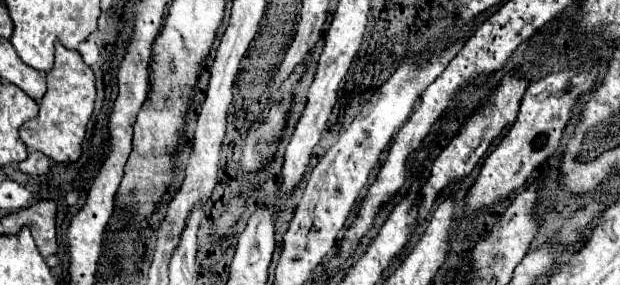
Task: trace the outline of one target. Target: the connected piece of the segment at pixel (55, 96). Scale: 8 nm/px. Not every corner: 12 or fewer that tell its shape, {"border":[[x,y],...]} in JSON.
{"border":[[56,43],[48,91],[22,125],[28,149],[76,163],[94,111],[94,73]]}

